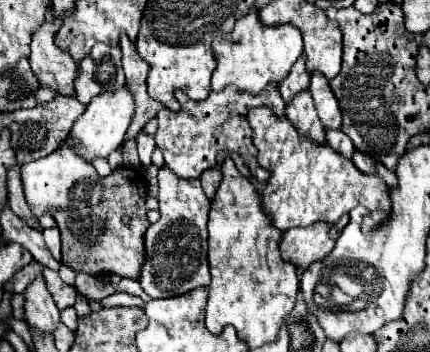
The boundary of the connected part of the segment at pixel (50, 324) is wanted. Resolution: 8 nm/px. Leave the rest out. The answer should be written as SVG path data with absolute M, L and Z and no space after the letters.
M36 278L26 290L26 322L30 328L42 334L54 334L56 324L60 322L60 310L52 300L50 292L46 290L44 278Z

